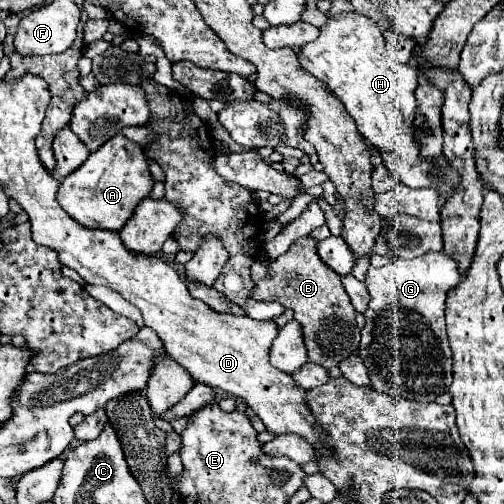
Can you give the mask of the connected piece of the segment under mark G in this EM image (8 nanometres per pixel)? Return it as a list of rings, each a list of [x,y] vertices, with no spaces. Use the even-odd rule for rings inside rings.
[[[445,250],[427,252],[411,260],[397,258],[383,268],[369,266],[365,284],[371,302],[365,312],[365,328],[361,330],[359,356],[363,358],[365,368],[369,370],[371,386],[375,390],[387,392],[391,396],[419,400],[419,402],[433,402],[439,394],[447,392],[451,384],[453,354],[445,332],[445,296],[459,282],[461,282],[459,262],[453,256],[449,256]]]

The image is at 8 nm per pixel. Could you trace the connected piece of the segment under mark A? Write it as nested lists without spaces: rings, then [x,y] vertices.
[[[115,134],[99,150],[91,152],[85,164],[61,180],[57,202],[85,228],[119,232],[119,228],[123,228],[123,224],[131,218],[139,200],[149,196],[151,186],[153,176],[149,174],[143,150],[137,144],[131,144],[123,134]]]

